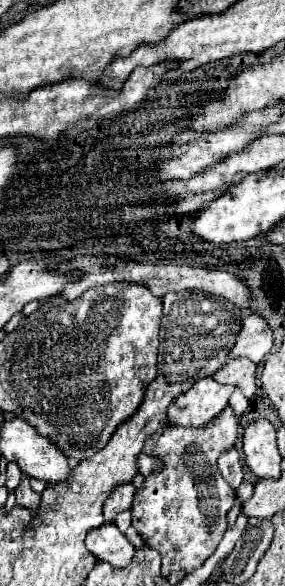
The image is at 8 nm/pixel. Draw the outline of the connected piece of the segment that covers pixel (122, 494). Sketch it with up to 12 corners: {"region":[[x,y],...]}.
{"region":[[134,485],[112,489],[104,501],[104,521],[132,507]]}

